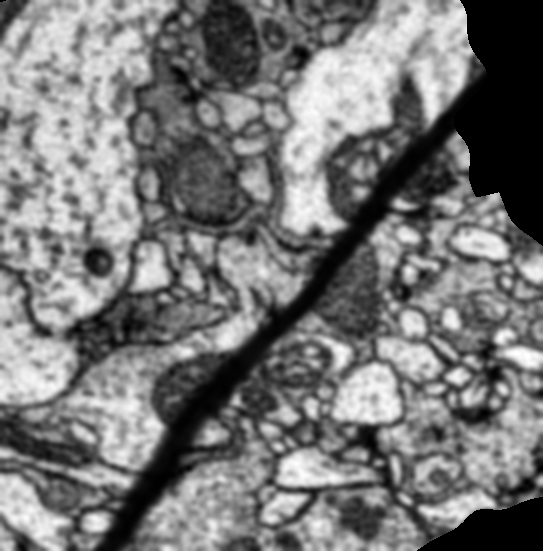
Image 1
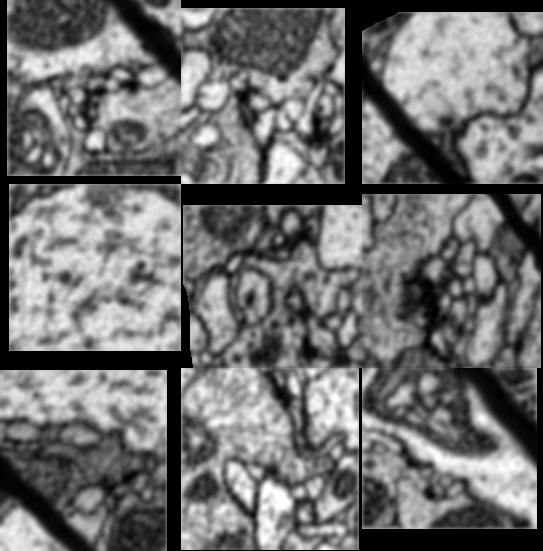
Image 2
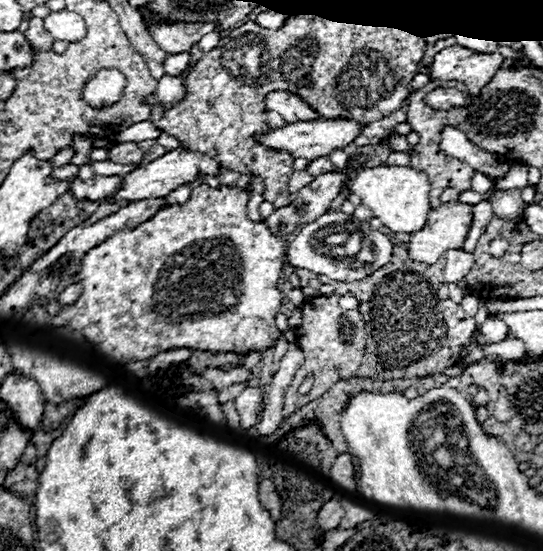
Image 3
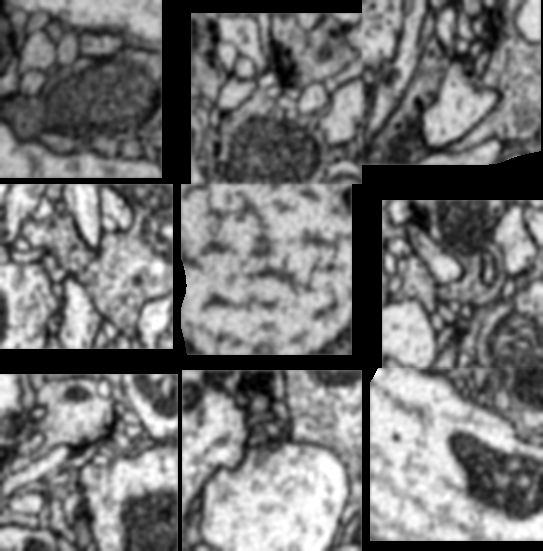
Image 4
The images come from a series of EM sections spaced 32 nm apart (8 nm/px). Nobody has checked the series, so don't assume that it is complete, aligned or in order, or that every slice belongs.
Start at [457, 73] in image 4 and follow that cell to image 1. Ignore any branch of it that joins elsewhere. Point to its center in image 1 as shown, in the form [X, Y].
[14, 498]

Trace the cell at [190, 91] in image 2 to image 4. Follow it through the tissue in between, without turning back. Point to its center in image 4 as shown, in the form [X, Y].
[355, 102]

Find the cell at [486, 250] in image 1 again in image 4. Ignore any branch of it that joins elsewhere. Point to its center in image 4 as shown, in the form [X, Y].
[243, 32]

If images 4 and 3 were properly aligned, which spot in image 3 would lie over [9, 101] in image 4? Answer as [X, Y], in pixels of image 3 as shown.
[317, 542]

